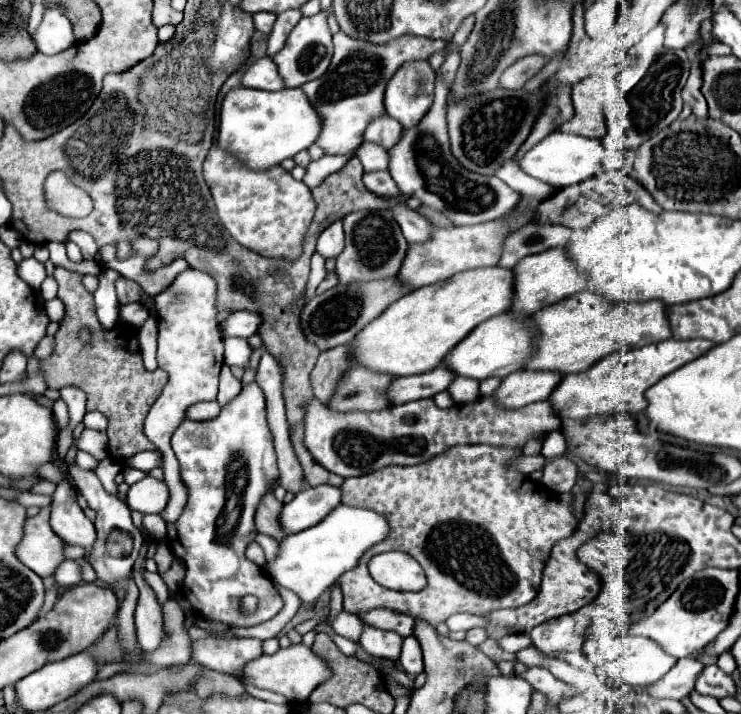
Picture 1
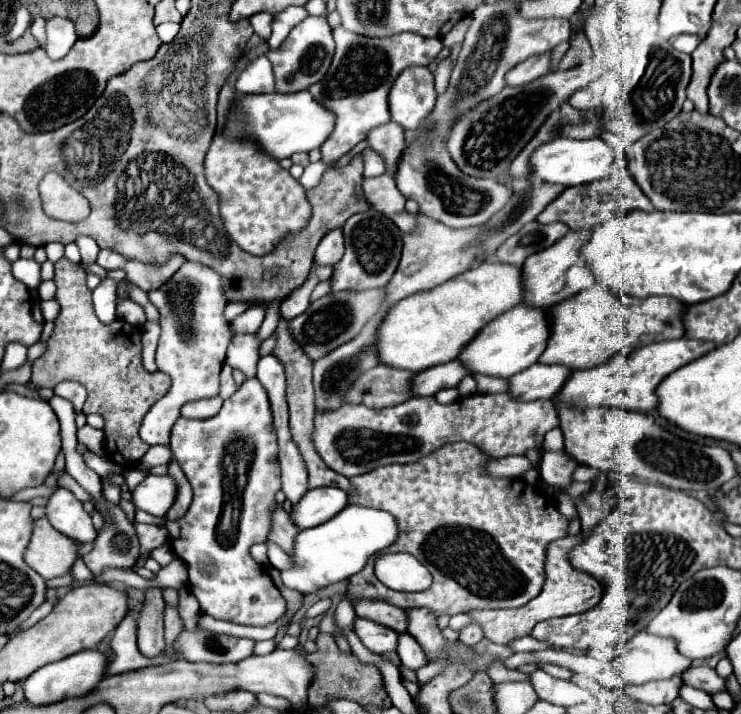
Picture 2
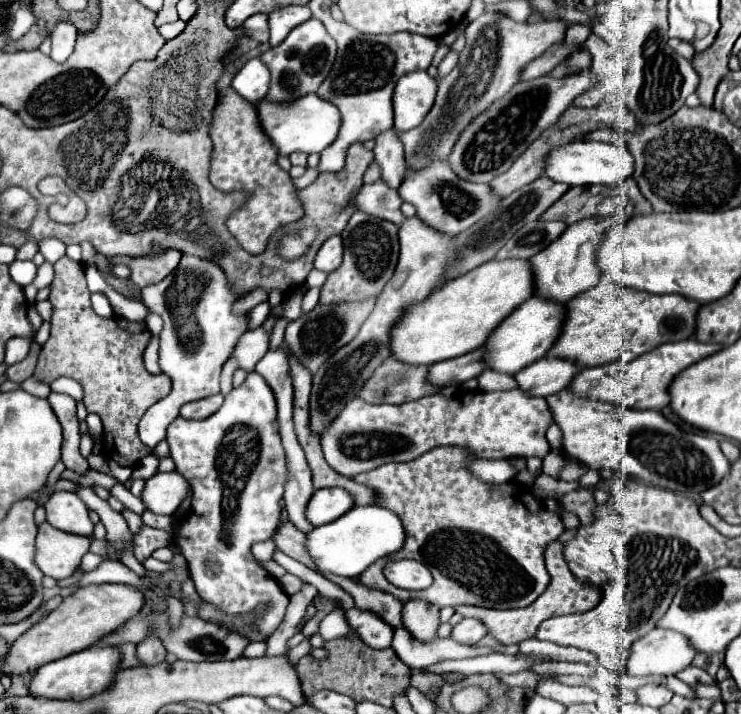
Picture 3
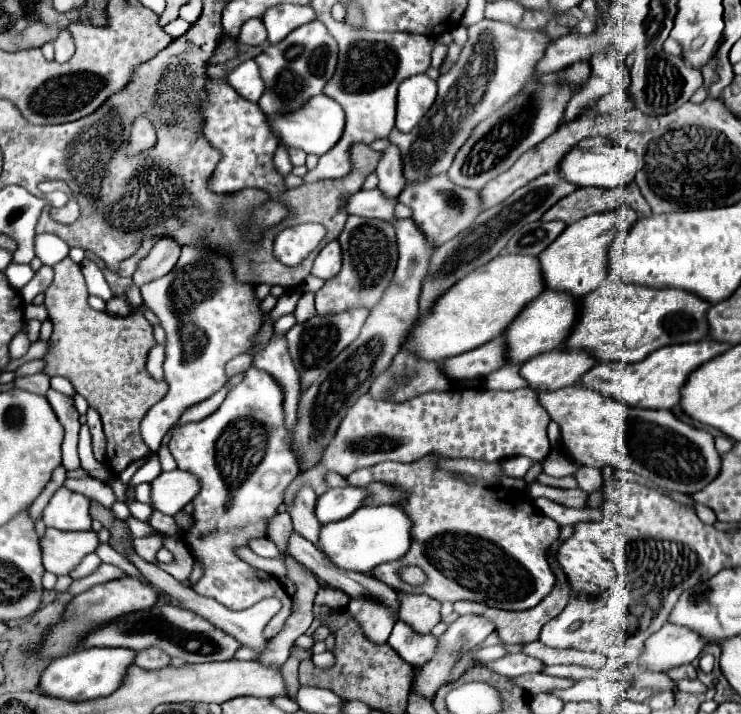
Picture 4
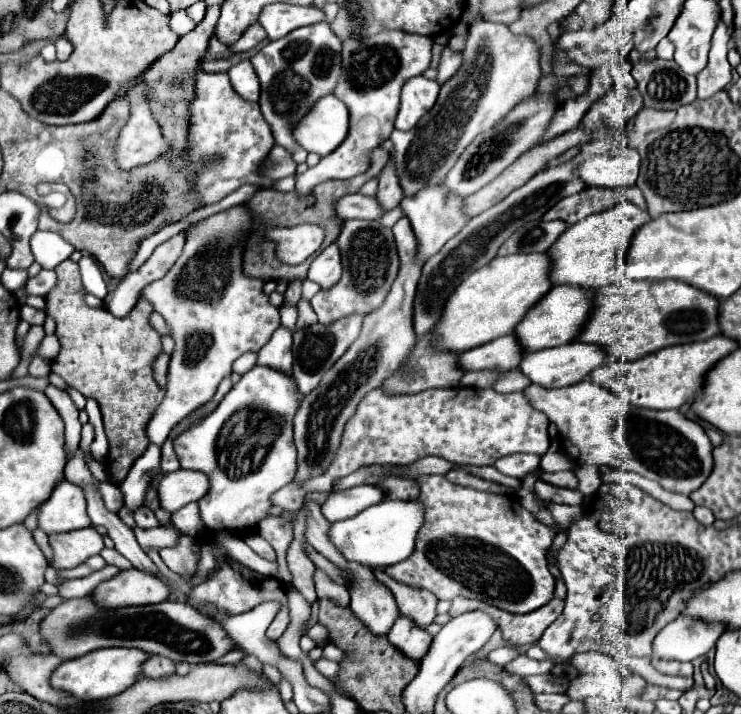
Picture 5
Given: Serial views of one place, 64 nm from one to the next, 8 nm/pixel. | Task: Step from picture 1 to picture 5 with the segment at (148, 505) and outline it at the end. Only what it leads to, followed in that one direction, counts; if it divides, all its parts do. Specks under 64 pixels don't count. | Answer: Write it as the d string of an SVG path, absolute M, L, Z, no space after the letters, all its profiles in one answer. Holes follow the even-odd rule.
M176 470L164 476L158 488L160 506L168 512L176 512L190 502L198 502L210 490L210 480L196 470Z

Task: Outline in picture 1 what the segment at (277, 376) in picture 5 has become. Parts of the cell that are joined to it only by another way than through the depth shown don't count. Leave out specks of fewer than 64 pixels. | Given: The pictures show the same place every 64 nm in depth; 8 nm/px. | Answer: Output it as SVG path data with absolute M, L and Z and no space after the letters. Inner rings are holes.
M256 382L244 384L242 392L236 398L232 398L216 418L206 420L204 424L194 420L184 420L172 434L172 450L176 452L182 470L182 480L190 492L190 500L180 520L168 524L168 534L166 534L166 544L186 566L186 578L182 582L184 596L192 602L194 612L198 616L220 620L230 626L256 626L274 618L282 610L284 602L278 590L274 588L270 576L264 572L264 568L250 562L244 554L246 546L254 542L258 534L254 524L258 502L268 490L274 490L278 486L276 452L274 452L274 440L266 420L266 402L264 402L262 388ZM248 594L258 598L258 608L252 614L242 612L242 598Z

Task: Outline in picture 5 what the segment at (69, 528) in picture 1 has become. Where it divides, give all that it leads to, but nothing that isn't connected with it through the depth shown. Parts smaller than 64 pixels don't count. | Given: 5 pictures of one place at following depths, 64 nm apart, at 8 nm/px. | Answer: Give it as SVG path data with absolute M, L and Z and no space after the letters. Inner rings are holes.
M62 480L52 496L38 508L38 528L46 534L62 534L90 526L84 492Z

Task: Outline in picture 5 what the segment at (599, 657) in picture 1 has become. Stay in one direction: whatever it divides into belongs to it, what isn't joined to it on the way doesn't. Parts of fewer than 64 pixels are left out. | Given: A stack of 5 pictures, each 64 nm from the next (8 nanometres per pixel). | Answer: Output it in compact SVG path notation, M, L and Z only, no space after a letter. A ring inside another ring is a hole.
M678 616L654 640L654 656L692 662L706 656L724 632L720 622L702 622L692 616Z

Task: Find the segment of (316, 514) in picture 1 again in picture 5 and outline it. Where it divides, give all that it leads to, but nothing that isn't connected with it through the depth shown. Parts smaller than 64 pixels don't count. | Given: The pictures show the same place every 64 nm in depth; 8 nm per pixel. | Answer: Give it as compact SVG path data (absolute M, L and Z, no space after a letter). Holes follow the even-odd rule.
M354 486L350 490L332 494L324 502L322 514L330 522L346 520L346 518L356 516L358 512L362 512L364 508L368 508L372 504L380 504L384 498L386 498L386 492L380 490L378 486Z

